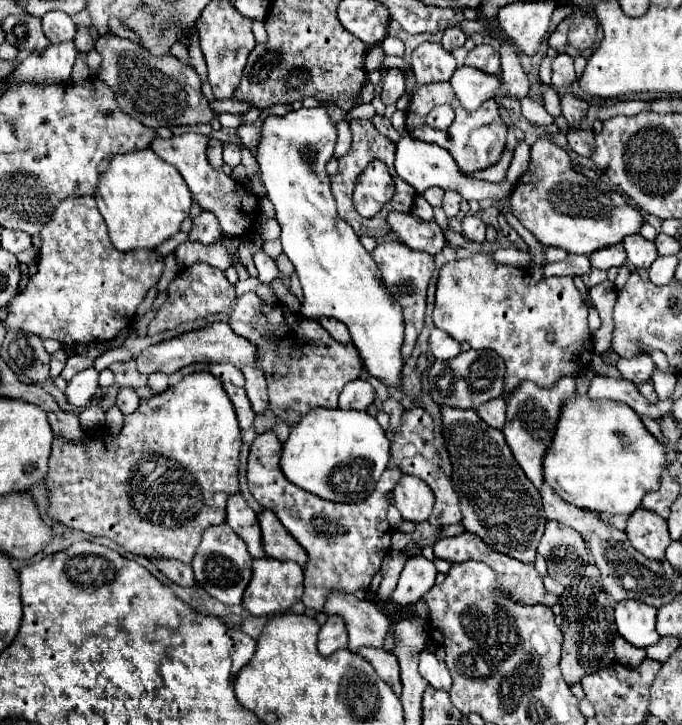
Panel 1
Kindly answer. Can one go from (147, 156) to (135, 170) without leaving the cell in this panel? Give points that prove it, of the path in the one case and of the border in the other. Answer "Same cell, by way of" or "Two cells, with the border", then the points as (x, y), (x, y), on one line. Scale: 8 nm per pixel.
Same cell, by way of (142, 164)

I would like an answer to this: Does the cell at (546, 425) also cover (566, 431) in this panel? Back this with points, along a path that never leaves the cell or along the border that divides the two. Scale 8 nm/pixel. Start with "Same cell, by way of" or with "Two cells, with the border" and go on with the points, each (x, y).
Two cells, with the border (544, 466), (544, 459), (546, 453), (549, 453), (550, 445), (552, 445), (552, 439), (554, 439), (563, 408), (570, 399), (577, 398), (577, 393)

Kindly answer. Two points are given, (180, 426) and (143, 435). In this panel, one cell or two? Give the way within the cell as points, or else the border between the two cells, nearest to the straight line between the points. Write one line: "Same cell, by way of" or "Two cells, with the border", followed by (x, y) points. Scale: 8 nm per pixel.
Same cell, by way of (161, 426)

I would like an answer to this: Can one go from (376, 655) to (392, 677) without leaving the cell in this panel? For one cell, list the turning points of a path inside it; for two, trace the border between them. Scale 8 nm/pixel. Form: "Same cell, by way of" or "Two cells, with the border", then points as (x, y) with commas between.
Same cell, by way of (386, 667)

